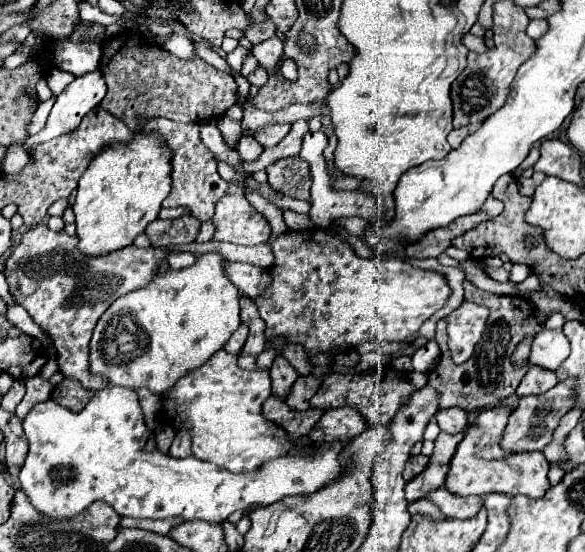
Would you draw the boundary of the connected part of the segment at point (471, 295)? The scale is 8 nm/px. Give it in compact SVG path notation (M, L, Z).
M466 282L464 284L464 298L476 300L476 302L486 304L490 308L490 318L486 322L484 338L476 344L474 356L470 360L466 360L462 364L454 364L448 354L448 346L446 346L446 324L444 324L444 320L440 320L436 324L436 342L442 350L442 356L440 356L440 362L436 364L436 368L428 374L428 384L442 394L440 408L460 406L466 412L476 412L480 408L496 406L504 398L508 398L510 394L516 392L528 366L522 366L518 370L512 368L510 356L512 356L516 344L526 334L536 334L540 328L536 326L536 314L534 314L532 302L522 296L498 296L498 294L490 294L490 292L480 290L472 282Z

